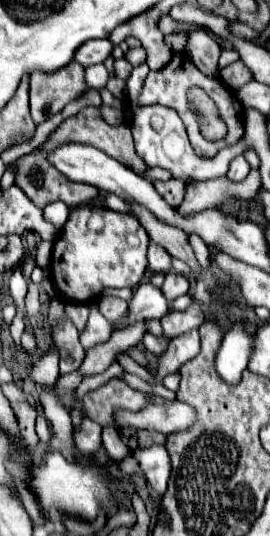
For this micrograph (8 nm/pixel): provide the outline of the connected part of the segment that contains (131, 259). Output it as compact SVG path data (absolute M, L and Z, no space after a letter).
M87 203L71 209L67 223L53 247L51 279L57 279L57 265L67 283L67 289L59 289L59 297L71 303L91 303L101 297L103 289L135 287L147 271L147 245L149 235L141 223L127 215L111 211L99 203Z

